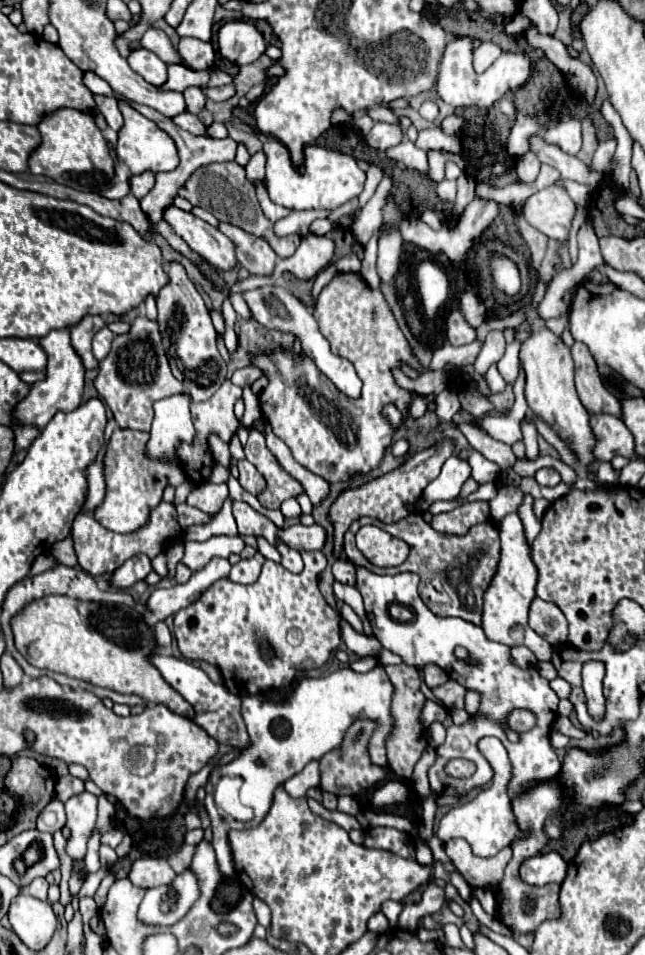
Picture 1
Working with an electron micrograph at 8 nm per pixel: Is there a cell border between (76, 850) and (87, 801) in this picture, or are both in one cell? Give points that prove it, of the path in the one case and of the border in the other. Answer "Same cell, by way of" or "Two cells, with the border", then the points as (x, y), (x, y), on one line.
Same cell, by way of (81, 826)

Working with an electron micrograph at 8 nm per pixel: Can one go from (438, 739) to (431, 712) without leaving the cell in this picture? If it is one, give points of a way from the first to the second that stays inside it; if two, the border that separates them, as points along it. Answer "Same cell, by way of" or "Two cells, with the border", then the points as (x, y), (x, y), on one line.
Two cells, with the border (427, 728), (430, 727), (432, 723), (442, 723)

